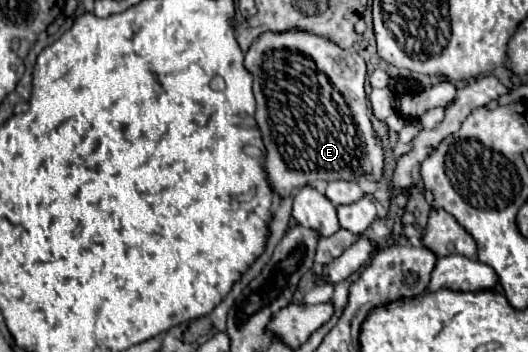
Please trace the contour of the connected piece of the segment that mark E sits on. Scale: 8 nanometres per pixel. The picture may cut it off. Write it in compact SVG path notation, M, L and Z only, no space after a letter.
M264 32L244 54L244 68L254 76L256 124L266 146L264 170L272 190L286 198L296 188L304 188L316 180L354 180L380 182L384 176L386 150L380 146L376 130L368 116L368 96L364 90L368 68L360 54L344 50L334 40L304 32Z

